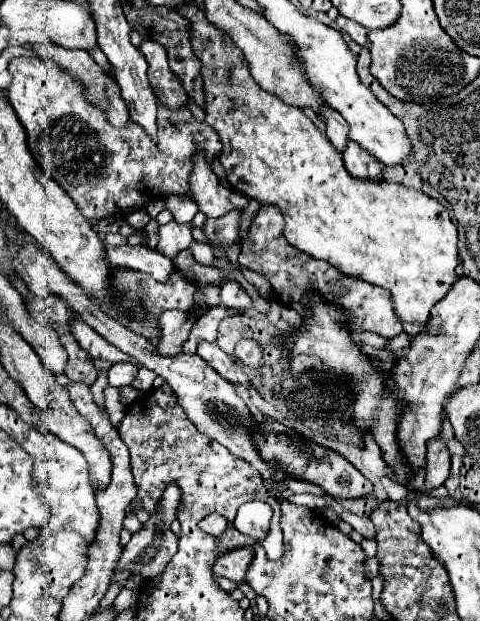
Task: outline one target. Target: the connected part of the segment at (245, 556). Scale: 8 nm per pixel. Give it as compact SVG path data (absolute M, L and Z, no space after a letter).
M237 548L217 558L213 572L233 582L245 582L245 572L253 560L253 548Z

